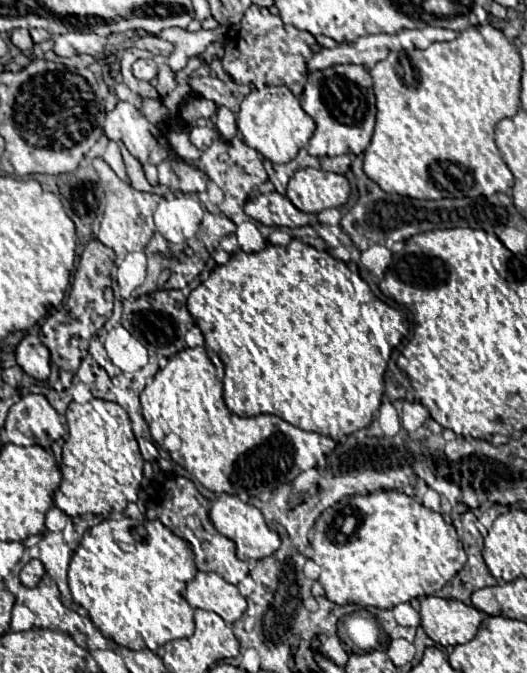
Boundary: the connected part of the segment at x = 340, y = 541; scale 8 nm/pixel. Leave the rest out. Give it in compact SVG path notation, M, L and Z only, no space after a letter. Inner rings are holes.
M377 492L365 496L349 496L325 510L311 540L313 562L321 566L319 584L335 604L359 604L391 610L401 602L431 596L439 592L467 562L467 554L457 538L453 524L447 524L441 514L427 510L421 502L399 492Z

